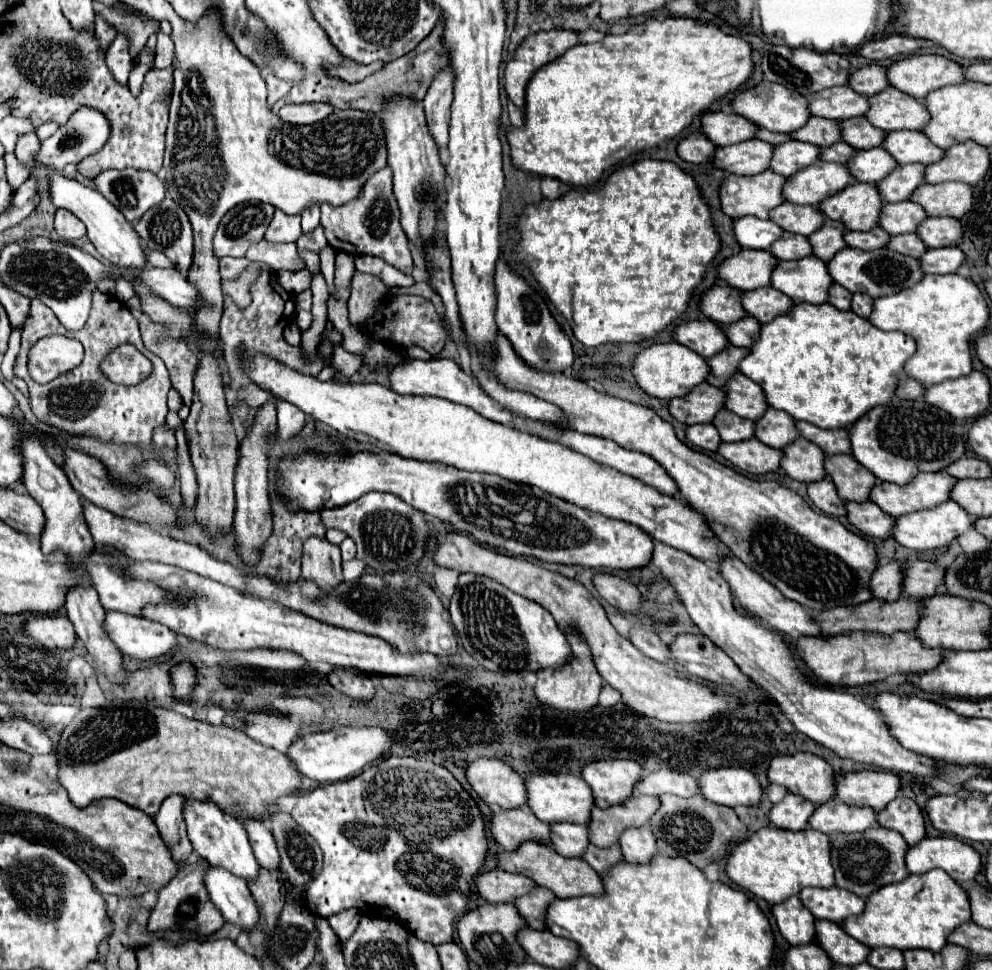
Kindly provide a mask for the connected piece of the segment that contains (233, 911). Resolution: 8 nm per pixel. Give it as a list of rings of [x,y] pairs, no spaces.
[[[208,866],[204,874],[204,884],[210,900],[222,912],[226,922],[240,926],[242,930],[254,928],[260,914],[254,904],[254,898],[246,886],[246,880],[226,872],[218,866]]]

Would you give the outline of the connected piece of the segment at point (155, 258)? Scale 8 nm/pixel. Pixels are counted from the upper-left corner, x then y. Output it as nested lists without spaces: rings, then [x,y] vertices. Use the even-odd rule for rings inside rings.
[[[148,252],[148,264],[158,268],[176,268],[162,252]]]

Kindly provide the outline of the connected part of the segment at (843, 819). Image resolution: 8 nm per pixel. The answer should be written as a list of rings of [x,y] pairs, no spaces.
[[[828,800],[826,804],[816,806],[808,826],[828,836],[836,832],[864,832],[866,828],[876,826],[876,812],[872,808],[850,808],[848,804]]]

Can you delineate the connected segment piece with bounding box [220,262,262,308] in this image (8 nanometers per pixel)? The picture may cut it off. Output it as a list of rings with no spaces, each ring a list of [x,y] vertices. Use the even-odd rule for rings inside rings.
[[[250,262],[250,268],[246,268],[246,272],[242,272],[236,280],[220,280],[222,294],[230,296],[238,308],[250,306],[250,284],[254,284],[258,272],[262,272],[262,264]]]

